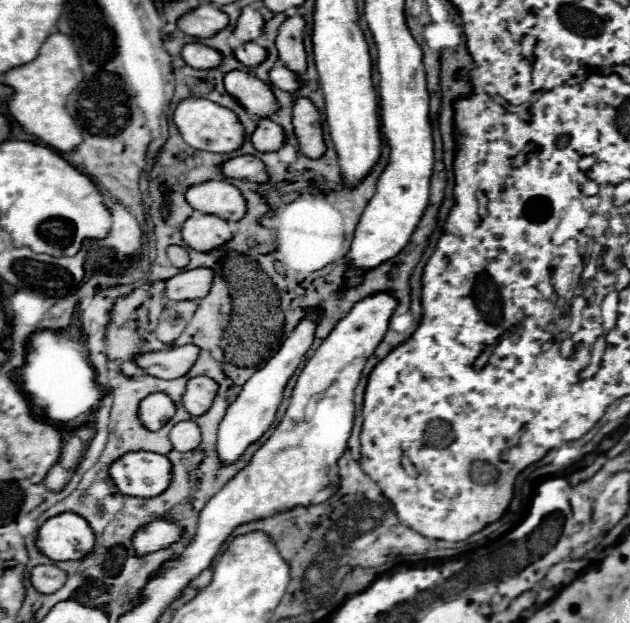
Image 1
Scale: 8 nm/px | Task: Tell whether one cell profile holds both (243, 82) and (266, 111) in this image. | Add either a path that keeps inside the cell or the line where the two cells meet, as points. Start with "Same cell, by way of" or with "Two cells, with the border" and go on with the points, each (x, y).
Same cell, by way of (254, 98)

